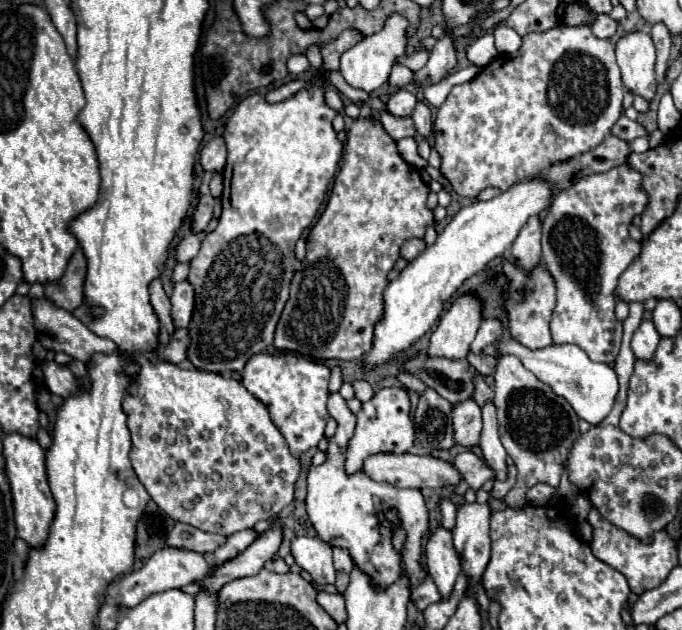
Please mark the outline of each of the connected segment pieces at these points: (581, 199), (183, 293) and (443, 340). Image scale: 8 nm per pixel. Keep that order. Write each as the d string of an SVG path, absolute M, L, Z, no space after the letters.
M620 164L618 168L610 168L610 172L584 176L584 178L580 178L576 184L572 184L572 186L566 188L566 190L560 190L560 192L554 196L554 200L552 200L546 216L544 216L544 220L542 220L542 260L544 260L544 266L546 266L546 270L550 272L550 276L554 278L554 284L556 284L556 308L554 308L552 320L550 320L550 332L552 332L552 342L554 342L554 344L576 344L576 346L580 346L580 348L590 356L590 360L594 360L594 362L614 362L614 360L616 360L616 356L618 356L618 352L620 352L620 340L622 340L622 322L620 322L620 320L616 318L616 314L614 314L614 308L616 308L616 296L614 296L614 292L616 292L620 274L640 256L642 246L640 246L640 242L636 242L636 240L630 238L628 226L630 226L630 222L632 222L634 216L640 216L640 214L646 210L646 200L648 200L648 198L650 198L650 196L646 196L646 190L642 188L642 172L630 168L628 164Z
M182 280L174 286L170 302L172 302L172 318L176 328L186 328L194 312L194 288L190 288L188 280Z
M466 292L458 296L442 314L436 330L432 332L428 354L456 360L466 358L468 348L482 322L482 310L484 302L476 294Z

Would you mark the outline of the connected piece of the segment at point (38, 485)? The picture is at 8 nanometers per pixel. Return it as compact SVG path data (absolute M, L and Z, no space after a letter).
M18 432L6 434L4 442L4 462L6 462L6 478L10 482L12 500L14 500L14 522L18 536L24 538L30 546L42 546L48 536L48 526L54 518L54 500L46 480L46 466L44 466L44 450L42 446L28 436Z

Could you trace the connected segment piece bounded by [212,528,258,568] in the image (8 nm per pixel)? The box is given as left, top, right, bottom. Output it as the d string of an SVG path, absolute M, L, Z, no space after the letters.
M252 528L228 536L228 542L222 548L212 552L212 568L218 568L218 564L224 564L226 560L234 560L238 554L242 554L256 540L256 536L258 534Z

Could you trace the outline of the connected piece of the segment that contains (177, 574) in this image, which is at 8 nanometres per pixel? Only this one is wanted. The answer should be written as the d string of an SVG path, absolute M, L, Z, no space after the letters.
M164 546L158 552L154 552L154 556L150 556L150 560L140 570L132 572L132 574L126 574L116 584L110 584L108 594L110 596L120 596L120 606L132 608L136 604L140 604L150 594L164 592L164 590L170 590L170 588L182 588L182 586L186 586L190 582L202 580L202 576L206 576L208 570L210 570L210 564L208 564L208 556L206 554L200 554L200 552L194 552L194 550L186 550L186 548Z

